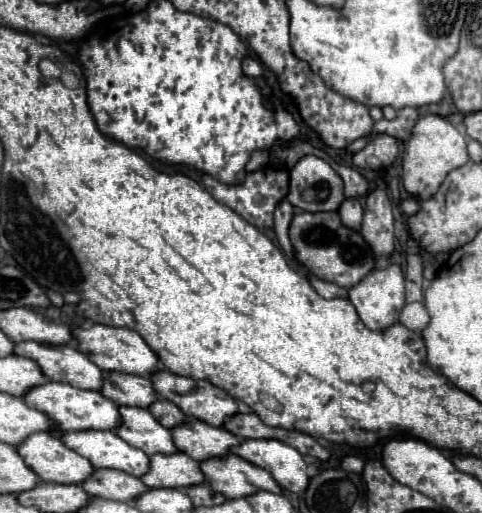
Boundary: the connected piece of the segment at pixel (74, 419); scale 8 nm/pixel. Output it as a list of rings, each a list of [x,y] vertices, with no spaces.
[[[45,382],[45,386],[37,386],[37,390],[29,390],[25,394],[23,402],[27,406],[33,406],[35,410],[45,410],[61,430],[113,430],[119,426],[121,416],[117,412],[117,404],[103,398],[101,392],[93,390],[79,390],[71,384],[61,384],[61,382]]]

